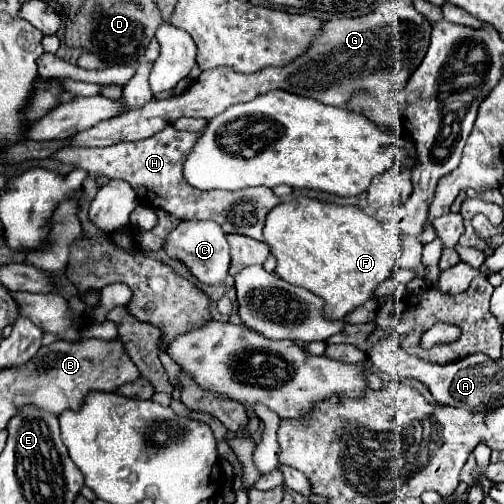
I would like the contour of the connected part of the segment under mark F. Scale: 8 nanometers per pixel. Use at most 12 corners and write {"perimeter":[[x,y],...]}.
{"perimeter":[[276,205],[276,275],[342,319],[402,251],[364,209]]}

